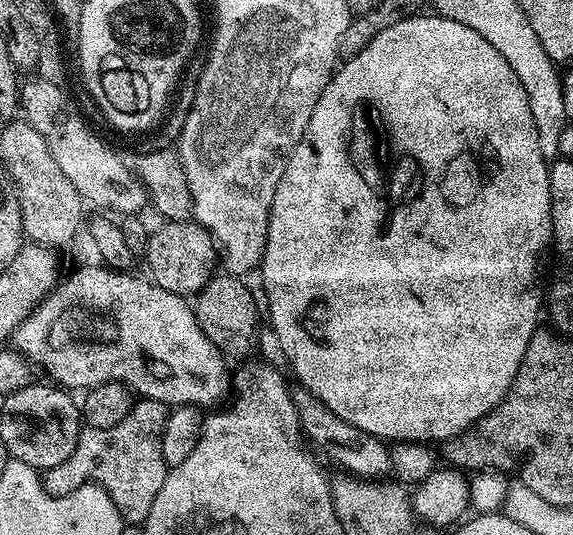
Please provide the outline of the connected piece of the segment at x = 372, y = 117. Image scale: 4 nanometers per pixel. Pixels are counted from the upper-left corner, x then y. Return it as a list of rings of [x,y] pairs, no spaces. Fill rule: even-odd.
[[[425,17],[404,18],[399,20],[399,24],[391,24],[391,28],[379,32],[379,36],[375,36],[375,40],[367,44],[367,48],[363,48],[353,58],[344,59],[333,71],[333,78],[327,84],[327,88],[323,88],[323,96],[319,96],[319,104],[315,104],[315,112],[311,112],[311,120],[307,120],[307,128],[299,144],[295,144],[295,148],[289,154],[285,171],[279,180],[279,188],[275,188],[275,200],[271,204],[271,216],[267,228],[267,244],[260,265],[269,305],[267,321],[273,325],[273,334],[277,337],[277,342],[281,345],[281,350],[285,353],[285,358],[289,361],[294,376],[301,381],[298,383],[304,389],[311,391],[323,404],[327,404],[327,408],[331,408],[335,416],[347,420],[347,424],[355,424],[355,428],[363,428],[363,432],[389,444],[402,442],[444,444],[450,438],[462,434],[464,430],[471,429],[480,418],[491,413],[505,399],[505,393],[509,391],[515,380],[515,372],[519,372],[519,364],[523,364],[527,344],[531,344],[531,336],[539,329],[537,321],[543,318],[543,290],[537,287],[537,265],[541,262],[541,253],[544,252],[545,246],[547,250],[553,236],[551,188],[549,187],[550,163],[539,150],[535,121],[531,116],[531,105],[528,103],[527,92],[524,91],[519,77],[507,64],[507,60],[503,58],[499,50],[475,32],[474,28],[457,23],[451,18]],[[343,150],[349,150],[349,164],[347,164],[347,158],[343,156]],[[363,186],[385,186],[385,190],[365,190],[365,198],[363,198]]]

